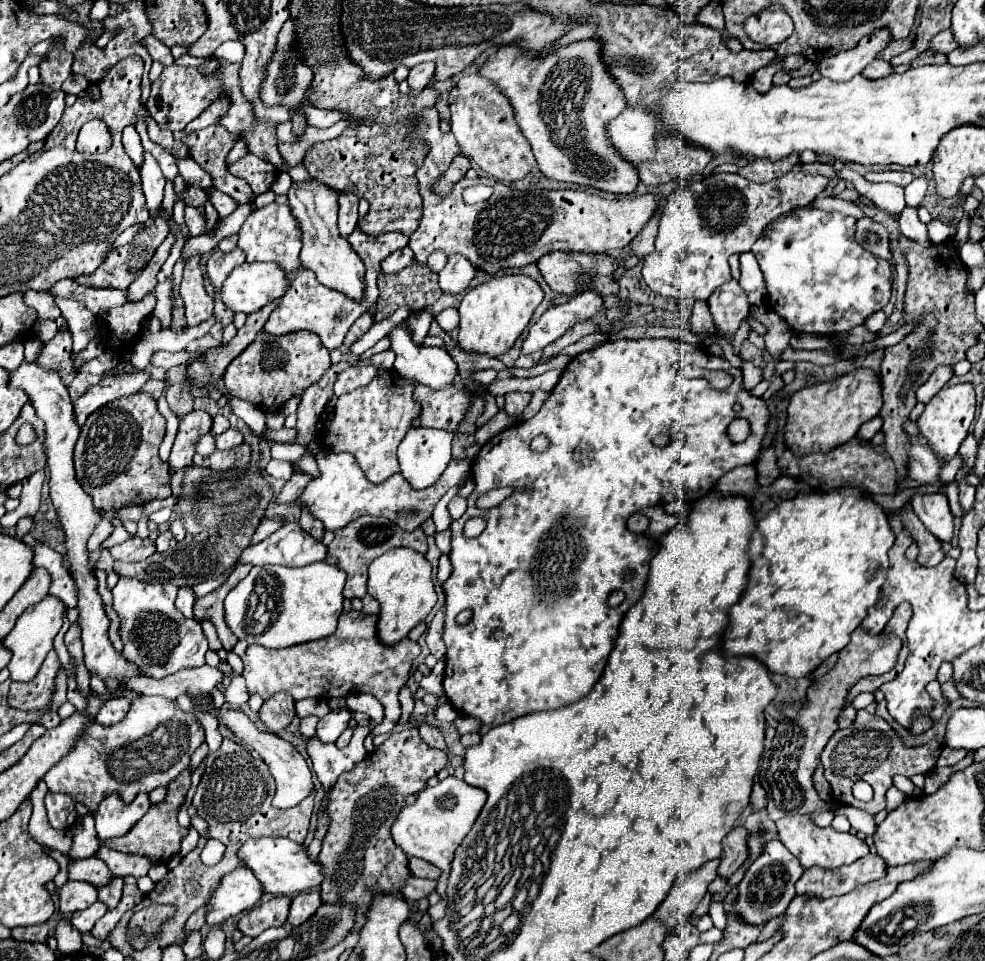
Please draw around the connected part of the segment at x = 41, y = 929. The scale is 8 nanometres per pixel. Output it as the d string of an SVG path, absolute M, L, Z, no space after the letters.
M39 924L39 926L27 926L27 928L13 928L11 936L15 940L23 940L23 942L45 942L49 934L49 926L47 924Z

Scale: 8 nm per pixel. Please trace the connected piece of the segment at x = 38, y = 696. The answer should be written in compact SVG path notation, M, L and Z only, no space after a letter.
M51 650L39 668L39 674L31 682L13 682L9 690L9 704L21 710L39 710L47 706L55 688L55 674L59 670L59 658Z

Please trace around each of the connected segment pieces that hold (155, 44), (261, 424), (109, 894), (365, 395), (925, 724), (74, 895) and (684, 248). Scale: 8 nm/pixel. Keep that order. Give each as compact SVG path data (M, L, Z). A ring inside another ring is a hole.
M151 36L149 40L147 40L147 44L145 44L147 48L149 48L149 52L151 52L151 56L155 58L155 60L159 60L163 66L171 66L173 64L173 56L171 56L171 50L163 44L163 42L159 42L155 36Z
M233 398L231 406L233 406L233 414L239 416L255 434L267 432L263 410L259 410L257 406L251 406L251 402L245 402L245 400L239 400L239 398Z
M115 876L115 880L111 880L111 884L99 888L99 898L101 898L101 902L107 904L109 910L119 904L121 888L123 888L123 876Z
M385 370L369 386L343 394L335 404L329 430L319 432L323 446L333 452L351 452L365 476L375 484L401 472L397 462L397 446L421 412L419 404L413 400L413 388L415 382L401 378L395 370Z
M915 714L915 722L913 722L913 726L911 726L911 732L913 734L919 734L919 732L925 732L925 730L929 730L933 726L933 720L931 720L931 716L923 716L923 714Z
M67 882L59 888L59 908L63 914L83 910L97 900L97 888L89 882Z
M795 166L785 176L755 184L749 180L743 180L739 174L711 174L709 178L695 180L679 190L675 190L667 198L667 208L663 206L661 220L659 220L659 234L655 240L655 250L645 256L643 260L643 280L645 284L667 298L695 298L695 300L707 300L715 288L729 282L731 268L729 268L729 256L739 252L749 252L755 240L761 236L761 230L773 222L777 216L781 216L787 210L793 210L797 206L807 206L815 200L817 194L821 194L827 186L827 178L823 176L805 176L801 172L801 166Z

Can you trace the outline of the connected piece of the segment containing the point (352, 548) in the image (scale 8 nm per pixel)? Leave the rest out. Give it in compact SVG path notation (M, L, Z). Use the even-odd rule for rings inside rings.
M371 516L357 518L355 522L349 522L343 530L335 530L333 542L327 546L327 558L335 558L337 568L347 572L347 582L343 588L345 598L349 598L349 600L363 598L363 594L367 594L367 568L369 568L369 564L375 558L379 558L383 552L397 548L397 546L407 546L407 548L413 548L417 552L427 552L427 536L425 536L423 528L415 528L413 532L405 532L387 518L371 518Z

